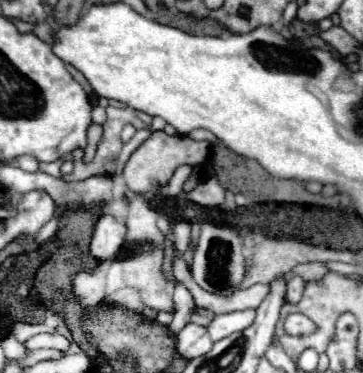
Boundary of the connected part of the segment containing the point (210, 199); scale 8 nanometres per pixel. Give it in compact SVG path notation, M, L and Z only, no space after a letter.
M216 175L202 179L190 193L182 193L182 197L186 197L188 201L194 201L198 205L206 205L206 207L224 205L224 189L218 183Z

